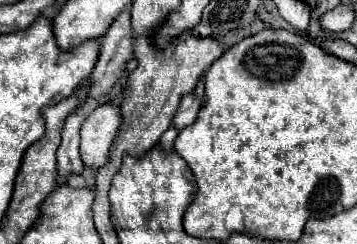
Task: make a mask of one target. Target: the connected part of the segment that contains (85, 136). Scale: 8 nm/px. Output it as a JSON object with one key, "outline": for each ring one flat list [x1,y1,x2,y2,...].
{"outline":[[103,104,87,116,81,128,81,146,79,146,79,154,85,166,97,170,103,164,107,164,109,148,119,132,119,124,121,124,119,106,113,104]]}

